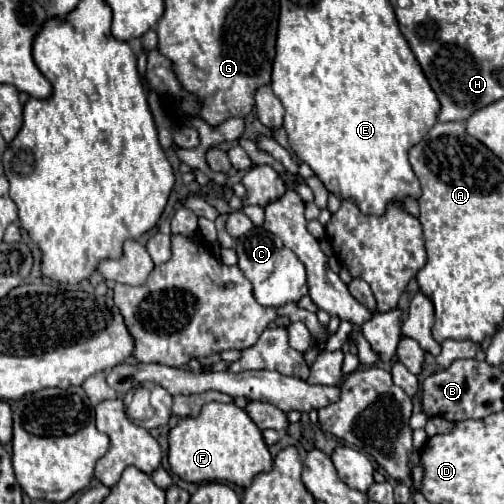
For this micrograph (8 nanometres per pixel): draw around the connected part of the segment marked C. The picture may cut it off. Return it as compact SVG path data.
M252 227L246 235L236 239L234 249L238 253L238 267L252 283L252 287L254 287L252 295L260 305L282 307L286 303L298 301L300 297L308 295L306 269L304 269L302 261L290 249L286 249L282 245L280 237L276 237L274 233L270 233L262 227Z

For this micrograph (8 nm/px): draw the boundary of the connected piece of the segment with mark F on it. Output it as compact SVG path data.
M208 403L198 417L180 419L168 433L168 461L172 473L188 483L228 481L248 487L252 477L272 469L272 457L256 423L234 403Z

